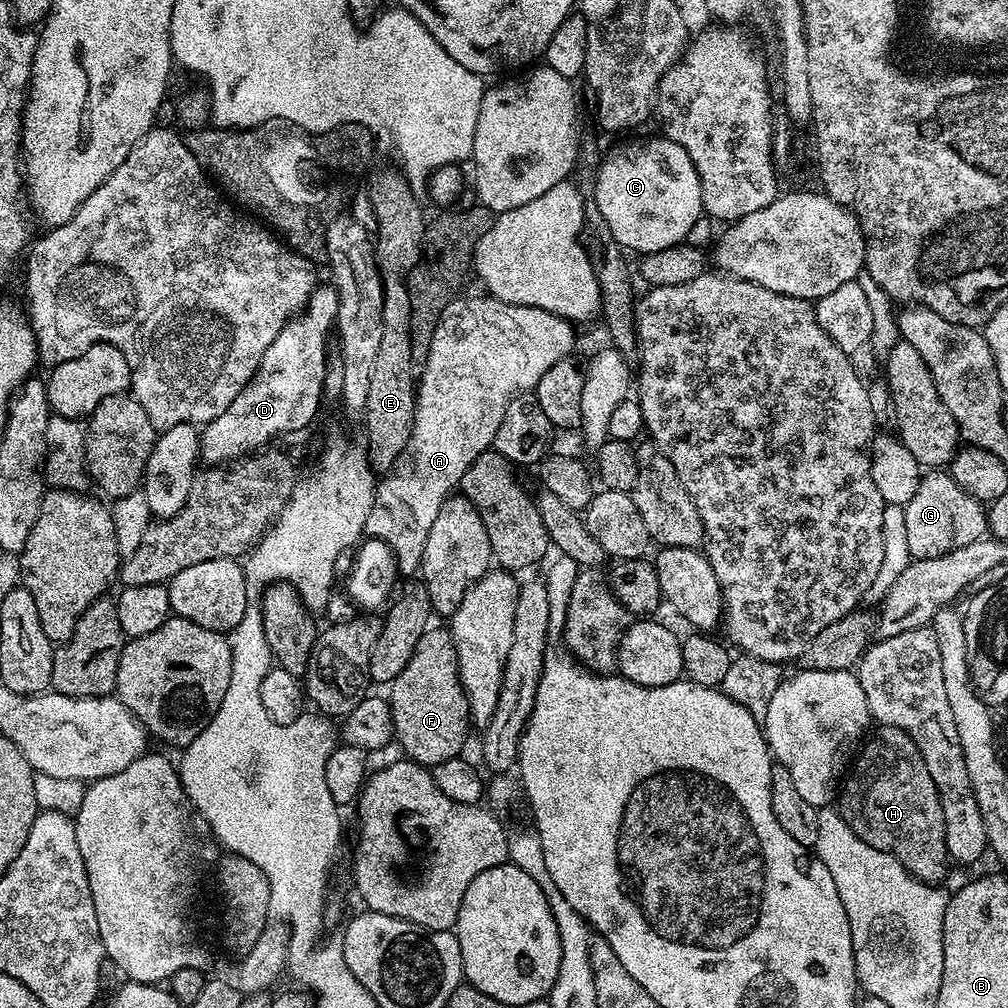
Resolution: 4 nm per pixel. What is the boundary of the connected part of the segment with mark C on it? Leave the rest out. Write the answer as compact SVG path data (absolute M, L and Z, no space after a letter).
M656 134L653 140L632 140L629 144L620 144L605 160L603 157L596 172L594 199L605 225L610 226L610 234L614 234L621 248L635 254L660 252L663 248L685 243L704 212L700 176L694 162L690 162L690 154L660 134Z

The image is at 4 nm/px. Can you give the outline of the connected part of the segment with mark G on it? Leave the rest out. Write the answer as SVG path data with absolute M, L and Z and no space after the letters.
M933 469L920 479L910 502L905 504L906 539L915 560L940 557L959 546L983 539L987 535L988 515L985 505L954 482L949 471Z

